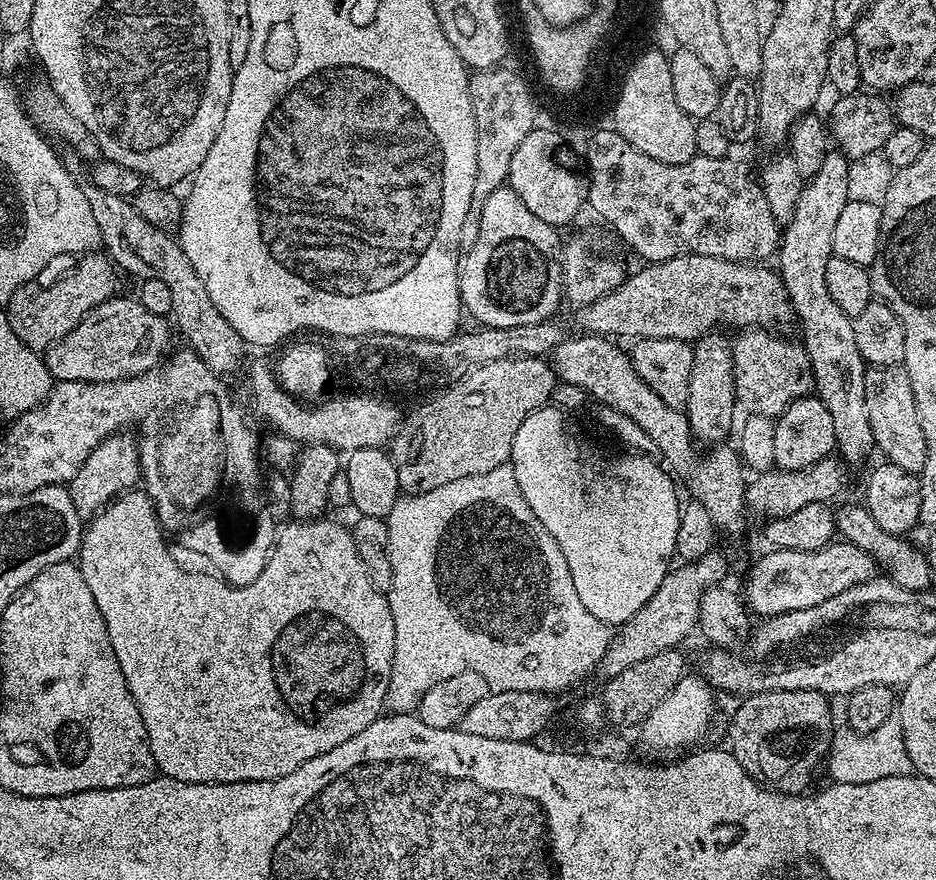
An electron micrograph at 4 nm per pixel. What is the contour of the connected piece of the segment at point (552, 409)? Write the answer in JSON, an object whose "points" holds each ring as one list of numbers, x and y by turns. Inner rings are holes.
{"points":[[545,406,529,414,526,422,522,422,518,434,514,434,512,439,510,463,514,470,514,478,518,478,522,498,526,498,530,510,534,510,534,518,538,518,538,522,542,522,542,526,546,526,546,530,550,530,554,542,558,542,558,550,562,550,562,558,566,558,566,566,570,566,570,578,574,578,574,590,578,590,578,598,582,598,582,606,586,606,586,610,590,610,590,614,594,614,594,618,598,618,602,623,619,626,634,614,638,614,638,610,642,610,642,606,646,606,646,602,650,602,650,598,654,598,654,590,658,590,658,586,662,586,662,578,669,572,670,565,676,556,676,539,678,538,682,500,676,497,677,481,670,475,669,469,659,463,656,465,651,460,653,458,651,455,624,450,621,451,621,456,603,456,594,445,583,444,568,429,567,418,569,417,555,406]]}

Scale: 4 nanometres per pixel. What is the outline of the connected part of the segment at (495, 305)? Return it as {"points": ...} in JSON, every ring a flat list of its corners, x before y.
{"points":[[507,186,496,188,493,192,487,193,482,200,482,222,478,226,478,238,472,248,463,253,460,266,460,302,465,313,468,312,476,319,477,325,485,328,505,328,506,326,526,326,526,322,542,322,553,319,557,314,556,307,562,304,562,293,564,290,564,280,560,276,560,253,562,251,562,240,559,240,557,229,550,227,542,218,537,218,535,214,530,214,526,210,526,202,514,194,514,190]]}

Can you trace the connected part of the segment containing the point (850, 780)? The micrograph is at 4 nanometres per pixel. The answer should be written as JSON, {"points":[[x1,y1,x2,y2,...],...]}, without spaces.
{"points":[[893,714,869,733,853,732,847,726,837,727,832,734,832,744,828,748,826,768,831,779,838,784,861,784,874,782,878,778,913,775,910,754,906,754,906,742,902,738,902,722,899,715]]}

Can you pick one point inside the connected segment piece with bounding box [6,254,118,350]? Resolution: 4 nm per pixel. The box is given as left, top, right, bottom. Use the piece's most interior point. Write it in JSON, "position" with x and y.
{"position":[41,319]}

